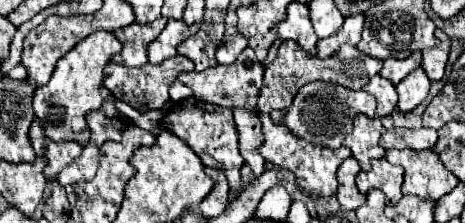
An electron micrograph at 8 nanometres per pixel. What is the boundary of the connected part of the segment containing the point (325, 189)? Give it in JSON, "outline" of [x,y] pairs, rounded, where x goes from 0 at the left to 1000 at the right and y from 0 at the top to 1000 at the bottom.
{"outline":[[[559,516],[563,534],[563,596],[568,596],[568,641],[559,650],[559,695],[568,704],[568,722],[598,740],[602,758],[624,767],[637,794],[637,821],[649,857],[658,857],[658,874],[684,892],[684,883],[714,883],[727,857],[727,803],[723,803],[723,767],[731,749],[731,731],[740,713],[753,704],[753,668],[748,659],[731,659],[723,677],[688,659],[688,650],[667,650],[662,632],[649,632],[641,614],[632,614],[628,596],[619,596],[615,578],[606,578],[602,561],[585,561],[576,516]]]}

